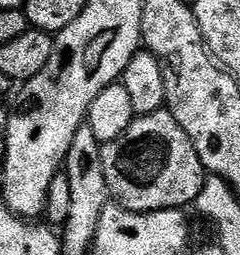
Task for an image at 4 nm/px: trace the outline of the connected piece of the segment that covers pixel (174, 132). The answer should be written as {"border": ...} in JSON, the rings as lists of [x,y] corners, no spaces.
{"border":[[[167,109],[158,110],[155,114],[144,114],[136,117],[125,133],[117,140],[103,143],[101,164],[105,164],[105,180],[109,184],[112,199],[124,211],[137,214],[155,213],[158,210],[180,210],[190,207],[201,192],[205,181],[205,171],[197,156],[197,148],[193,148],[193,140],[185,136],[185,128],[173,120]]]}

